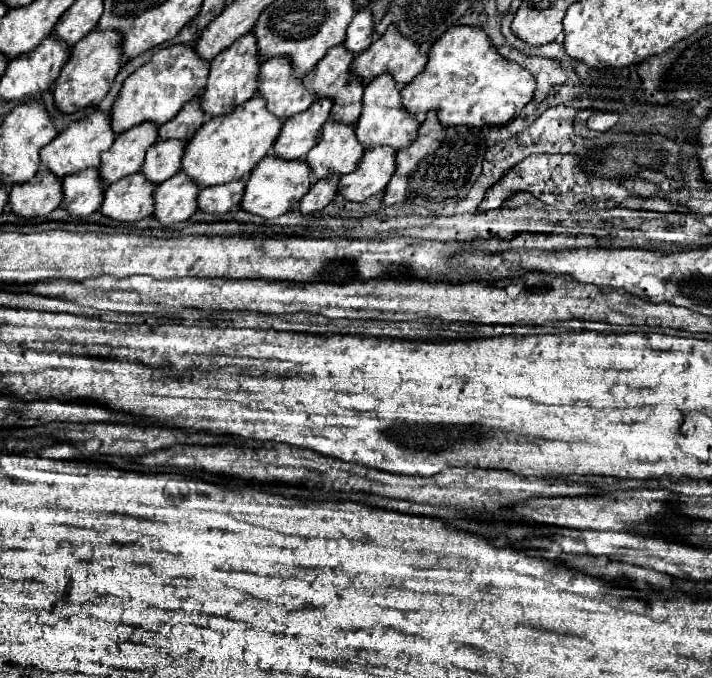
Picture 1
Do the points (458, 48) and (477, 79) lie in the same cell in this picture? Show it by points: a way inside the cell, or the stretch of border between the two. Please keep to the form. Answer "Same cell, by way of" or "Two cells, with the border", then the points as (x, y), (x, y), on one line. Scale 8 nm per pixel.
Same cell, by way of (482, 71)

